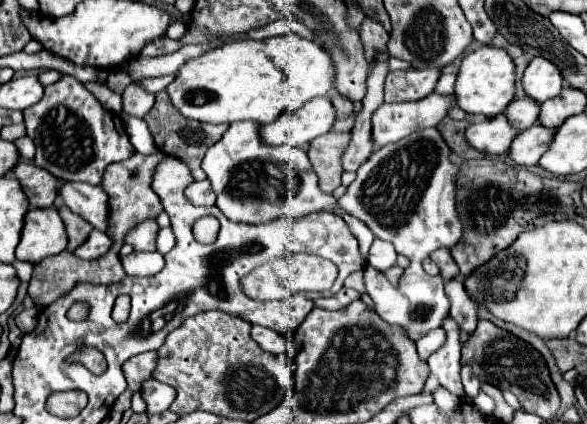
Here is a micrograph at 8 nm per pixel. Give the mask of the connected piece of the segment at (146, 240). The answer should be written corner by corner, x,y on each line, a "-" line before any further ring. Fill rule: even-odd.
144,220
128,232
126,244
132,244
134,250
156,250
156,232
158,224
154,220

